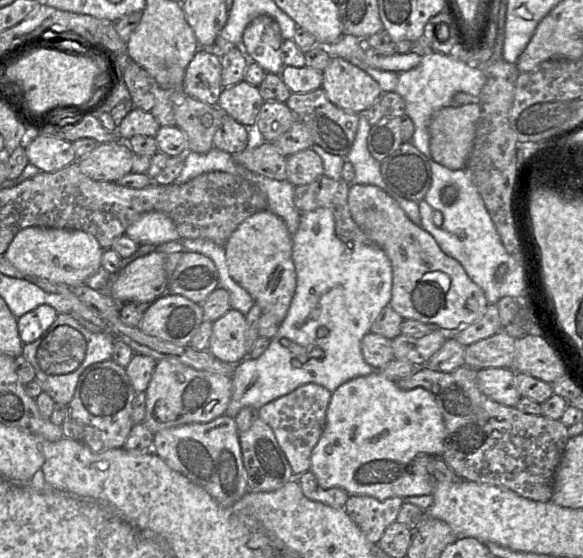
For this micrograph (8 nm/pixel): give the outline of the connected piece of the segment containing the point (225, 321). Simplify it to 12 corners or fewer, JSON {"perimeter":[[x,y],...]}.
{"perimeter":[[231,308],[213,322],[208,351],[226,363],[248,356],[246,316]]}

